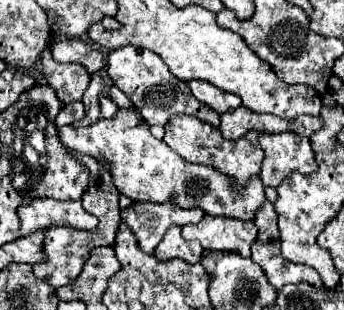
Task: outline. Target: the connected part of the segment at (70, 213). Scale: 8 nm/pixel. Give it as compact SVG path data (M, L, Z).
M39 198L27 206L19 206L17 214L23 236L51 226L75 226L81 230L91 230L97 226L97 218L83 210L81 200L61 202L53 198Z

